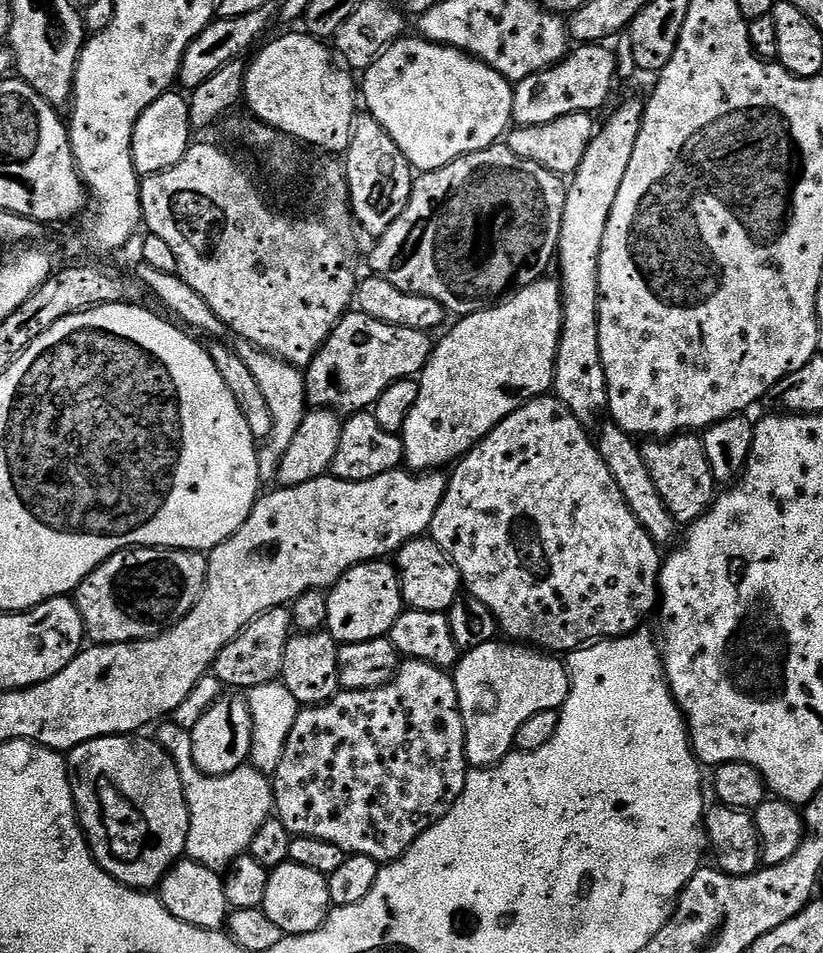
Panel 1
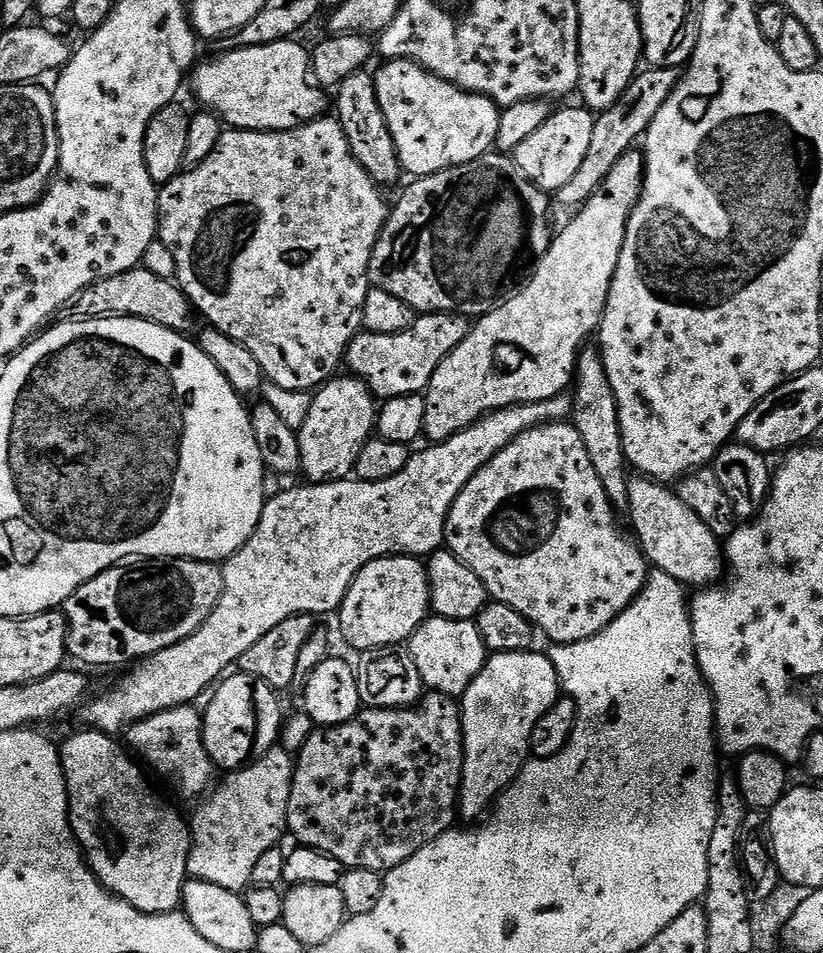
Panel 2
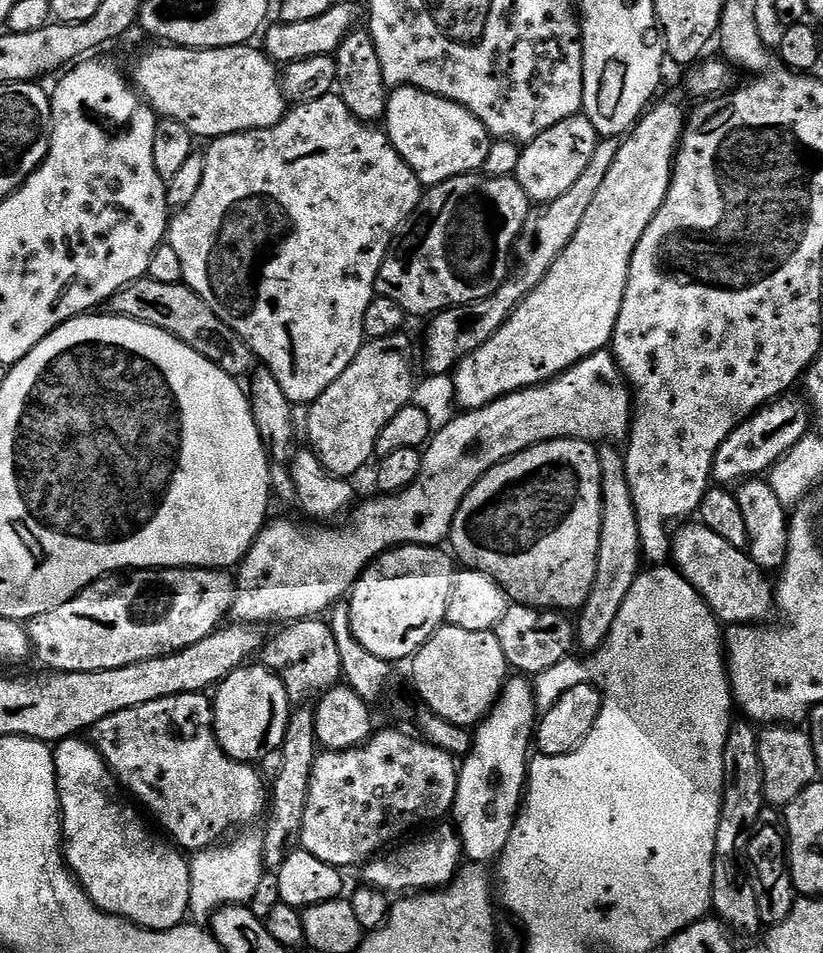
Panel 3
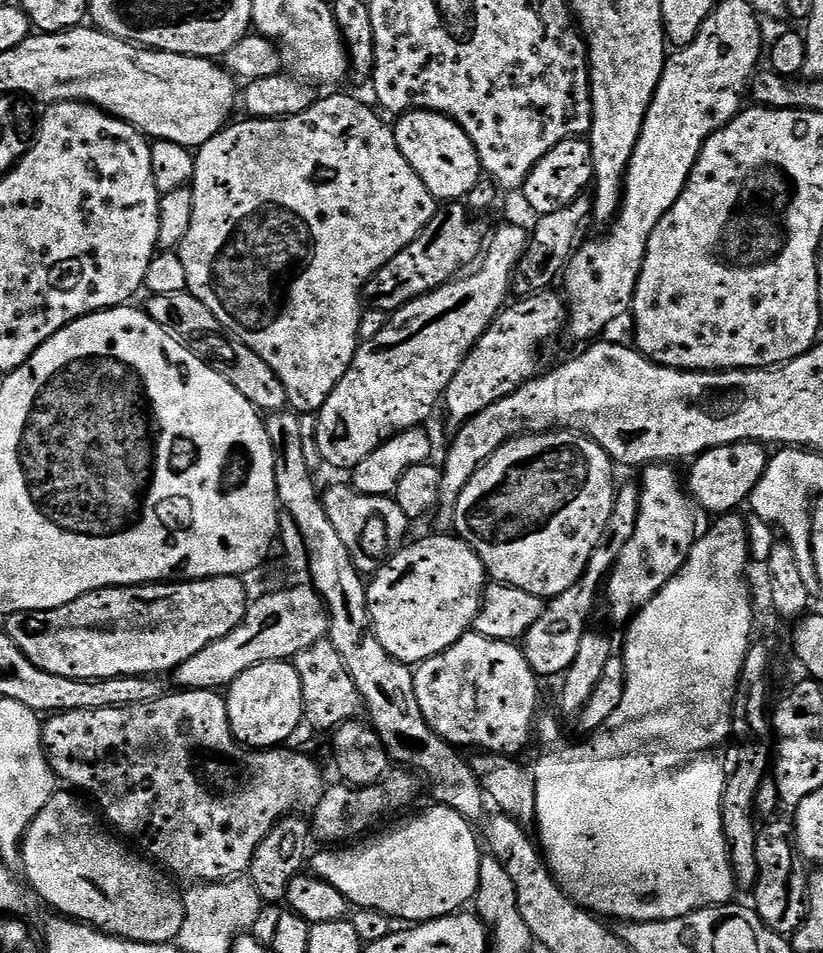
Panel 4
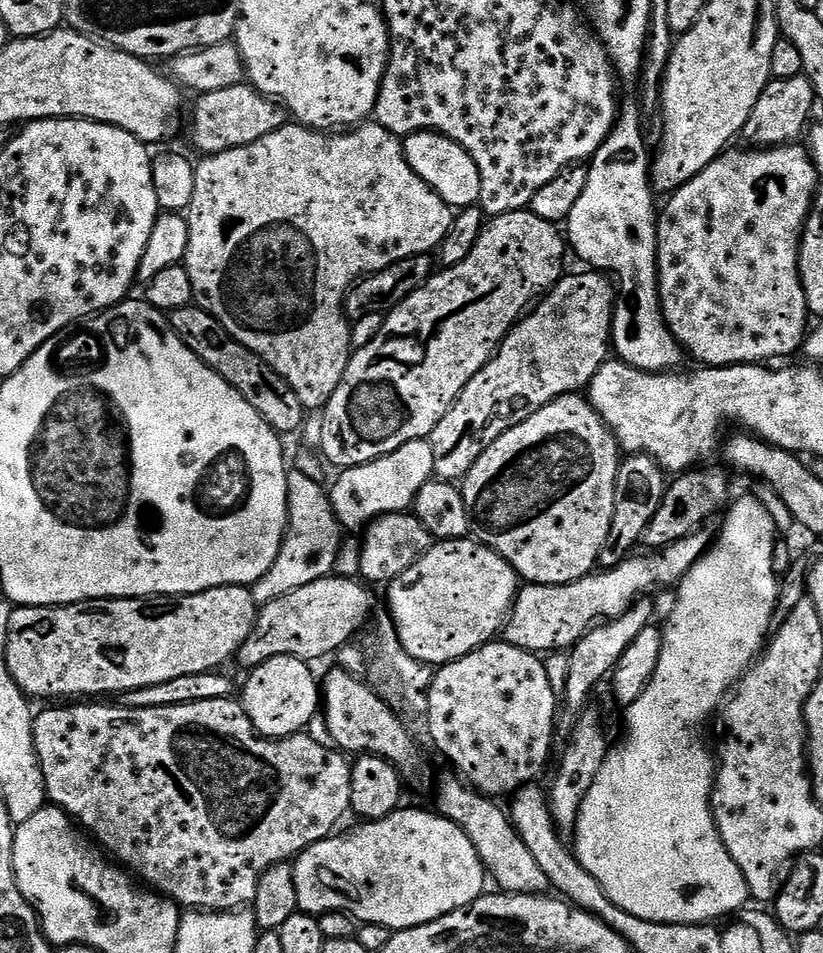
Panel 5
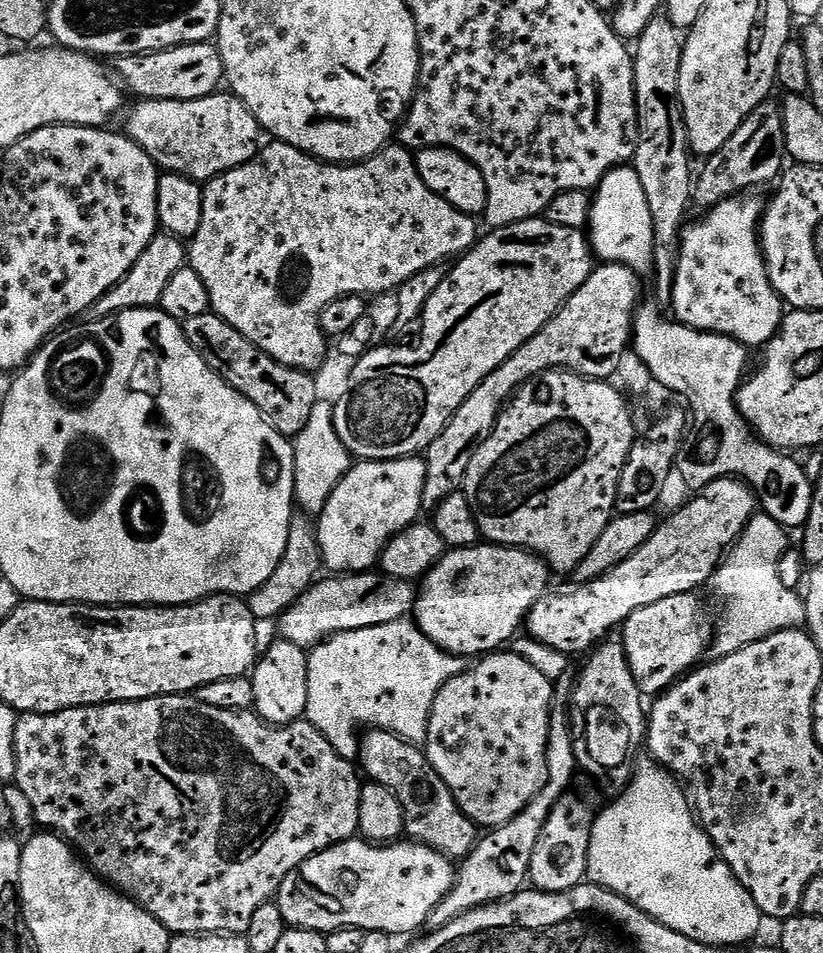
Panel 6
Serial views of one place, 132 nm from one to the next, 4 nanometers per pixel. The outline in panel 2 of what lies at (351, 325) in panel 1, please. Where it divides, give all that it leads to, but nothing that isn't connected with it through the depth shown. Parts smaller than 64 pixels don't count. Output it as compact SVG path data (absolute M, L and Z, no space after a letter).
M429 312L417 315L409 328L398 334L361 331L350 342L344 364L351 375L363 380L377 401L420 394L434 378L434 370L466 338L469 327L469 317L457 316L455 312Z

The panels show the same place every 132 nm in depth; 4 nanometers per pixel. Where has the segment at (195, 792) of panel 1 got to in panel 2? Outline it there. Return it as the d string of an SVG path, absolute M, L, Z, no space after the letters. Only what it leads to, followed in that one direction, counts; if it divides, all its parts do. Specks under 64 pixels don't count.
M277 746L245 768L227 773L223 777L225 780L221 784L219 781L211 789L210 795L203 801L205 804L197 810L196 817L191 817L190 820L192 849L188 859L188 874L191 879L214 882L214 886L222 886L222 890L238 893L243 893L252 884L254 866L257 865L258 858L262 858L266 850L277 847L281 843L280 839L286 836L293 767L293 753Z

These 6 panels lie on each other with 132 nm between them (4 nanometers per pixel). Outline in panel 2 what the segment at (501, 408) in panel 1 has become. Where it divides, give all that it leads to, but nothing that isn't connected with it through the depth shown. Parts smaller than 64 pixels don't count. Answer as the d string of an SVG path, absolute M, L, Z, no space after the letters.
M633 150L622 154L622 158L614 162L614 170L606 174L602 186L598 186L594 195L577 211L580 213L561 232L559 229L553 235L552 244L527 284L509 296L506 304L484 313L469 327L466 338L445 358L442 366L434 370L434 378L428 383L424 396L424 436L429 441L448 440L499 408L542 402L569 391L576 375L576 359L589 343L588 335L591 332L593 335L599 329L604 316L614 270L618 270L618 258L626 238L628 219L643 188L643 151Z

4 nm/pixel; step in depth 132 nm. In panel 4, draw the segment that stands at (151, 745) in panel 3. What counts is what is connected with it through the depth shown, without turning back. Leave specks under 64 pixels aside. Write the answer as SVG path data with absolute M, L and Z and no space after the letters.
M176 690L163 696L158 702L150 702L149 704L126 706L125 708L57 712L49 715L43 721L42 739L44 755L47 756L48 765L52 767L53 773L59 779L61 776L68 783L65 785L69 789L80 794L89 792L100 803L101 809L99 808L99 811L102 813L103 819L121 837L131 841L147 859L155 862L163 871L175 877L177 881L188 880L187 882L199 882L201 884L220 884L224 880L235 880L243 877L254 858L254 850L258 850L258 846L270 834L272 828L285 816L293 815L297 809L316 809L318 802L324 796L326 787L326 781L324 781L323 774L320 773L319 766L308 756L299 756L296 752L284 752L288 750L246 751L244 745L236 741L230 730L227 699L216 690Z

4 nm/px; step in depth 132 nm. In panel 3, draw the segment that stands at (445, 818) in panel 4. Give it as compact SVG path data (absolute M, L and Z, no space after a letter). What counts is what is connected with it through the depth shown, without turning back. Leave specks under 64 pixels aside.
M448 822L437 823L428 831L432 830L433 832L426 833L421 840L416 840L405 848L397 847L375 860L369 860L362 868L363 883L367 887L378 888L389 894L419 894L443 889L462 867L460 836L455 827Z

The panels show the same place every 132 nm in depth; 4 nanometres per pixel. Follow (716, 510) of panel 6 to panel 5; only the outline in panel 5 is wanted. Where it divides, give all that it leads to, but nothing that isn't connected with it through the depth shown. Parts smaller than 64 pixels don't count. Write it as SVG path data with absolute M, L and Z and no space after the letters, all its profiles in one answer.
M704 530L691 532L686 538L653 551L648 555L652 557L633 555L616 568L597 571L573 584L528 584L521 587L502 629L503 643L537 654L571 649L597 621L615 620L637 600L652 594L648 592L655 588L671 589L679 585L680 579L708 551L710 536L706 533Z

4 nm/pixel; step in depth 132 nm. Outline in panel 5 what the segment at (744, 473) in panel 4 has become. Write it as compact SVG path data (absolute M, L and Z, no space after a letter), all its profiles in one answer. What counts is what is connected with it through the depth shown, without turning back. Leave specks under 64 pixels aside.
M689 470L677 475L676 480L667 485L662 506L658 506L658 514L649 522L644 530L642 539L643 547L648 550L659 550L672 544L676 540L686 538L691 532L703 529L704 523L723 509L729 503L728 480L720 472L700 472L701 470Z

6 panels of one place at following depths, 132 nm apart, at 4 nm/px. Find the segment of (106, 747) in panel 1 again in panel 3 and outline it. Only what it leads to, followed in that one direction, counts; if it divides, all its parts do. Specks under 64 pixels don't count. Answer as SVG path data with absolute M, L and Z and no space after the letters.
M84 738L61 740L55 745L52 757L60 799L64 859L93 904L112 916L121 916L152 932L165 932L185 923L190 902L189 857L167 839L159 840L136 813L137 805L124 801L120 781L108 769L95 744Z

